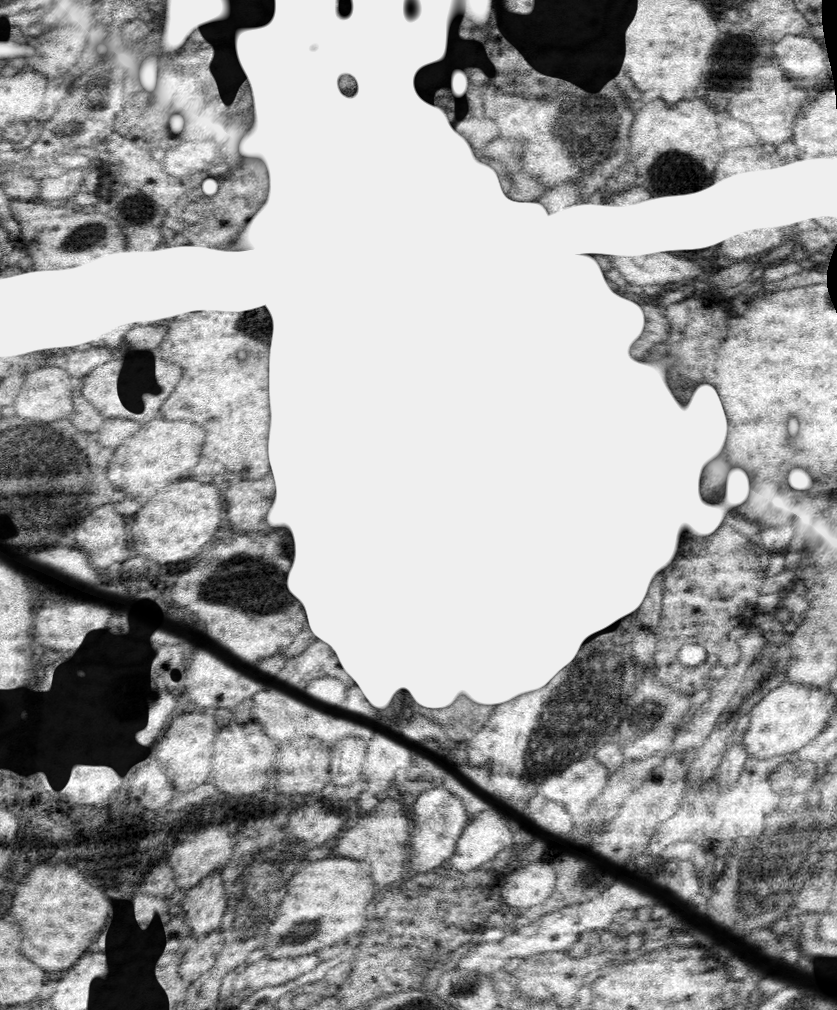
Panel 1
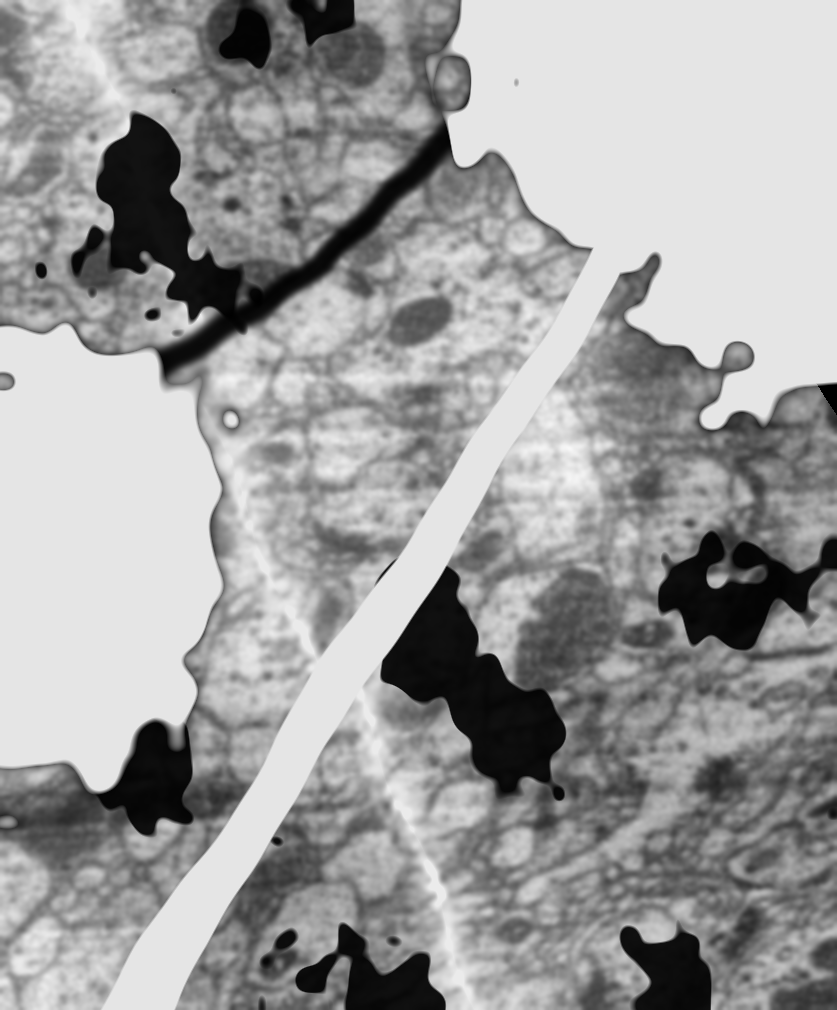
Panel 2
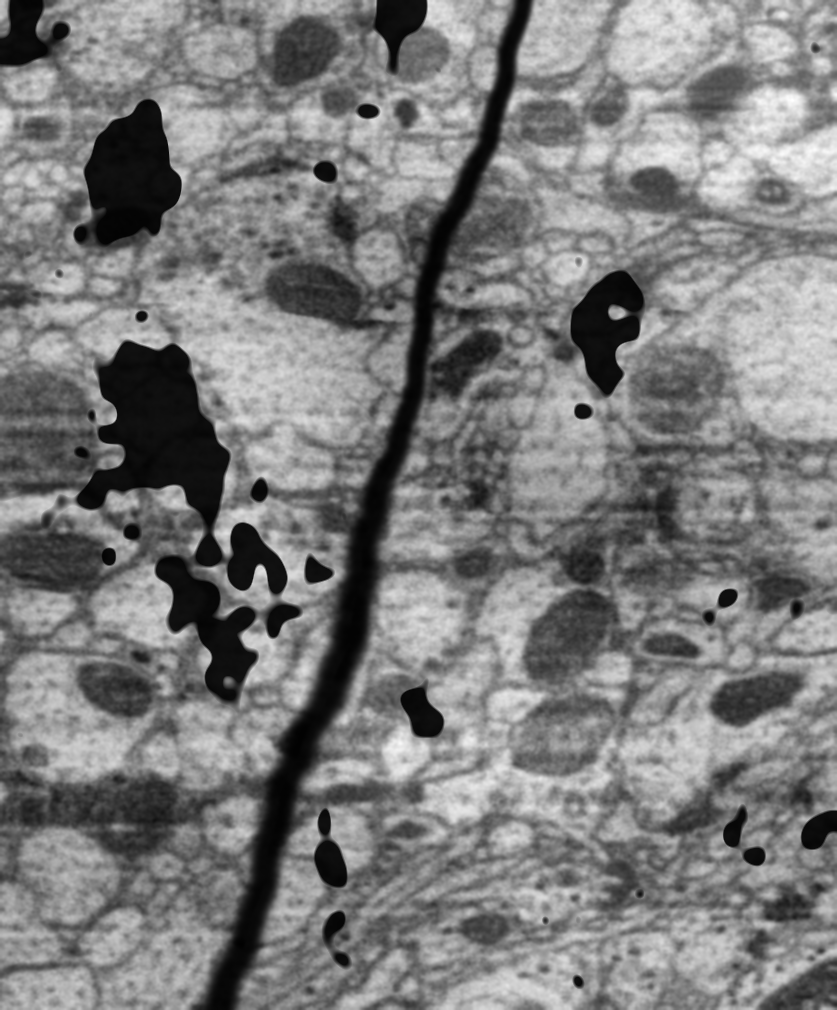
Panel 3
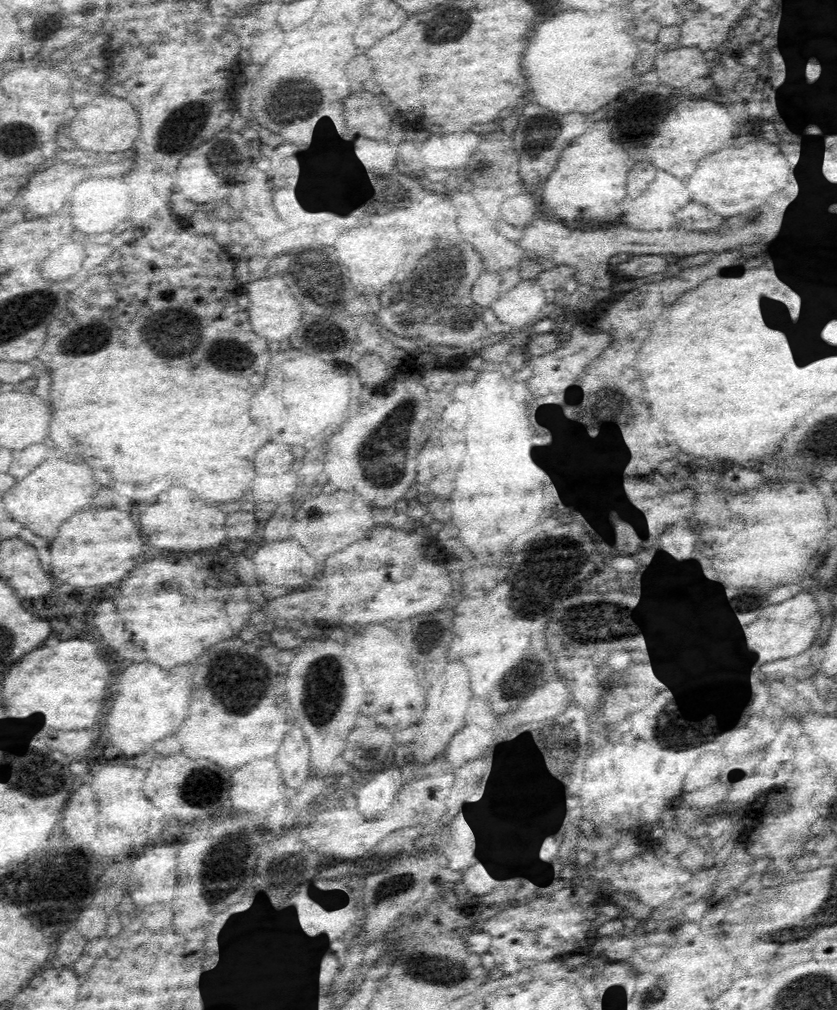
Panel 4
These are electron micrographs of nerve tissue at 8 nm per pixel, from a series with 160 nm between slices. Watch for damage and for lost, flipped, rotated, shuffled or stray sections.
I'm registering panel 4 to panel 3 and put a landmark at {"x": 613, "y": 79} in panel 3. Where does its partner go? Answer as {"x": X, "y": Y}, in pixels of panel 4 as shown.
{"x": 538, "y": 119}

